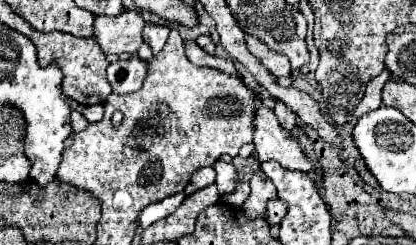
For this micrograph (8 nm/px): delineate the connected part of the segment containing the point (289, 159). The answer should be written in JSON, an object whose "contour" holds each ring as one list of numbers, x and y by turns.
{"contour":[[259,97,253,99,253,145,255,145,255,155,259,161,277,161,287,169,295,171,311,171,313,165,311,161,301,153,301,147,297,139,289,137,273,111,263,105]]}

